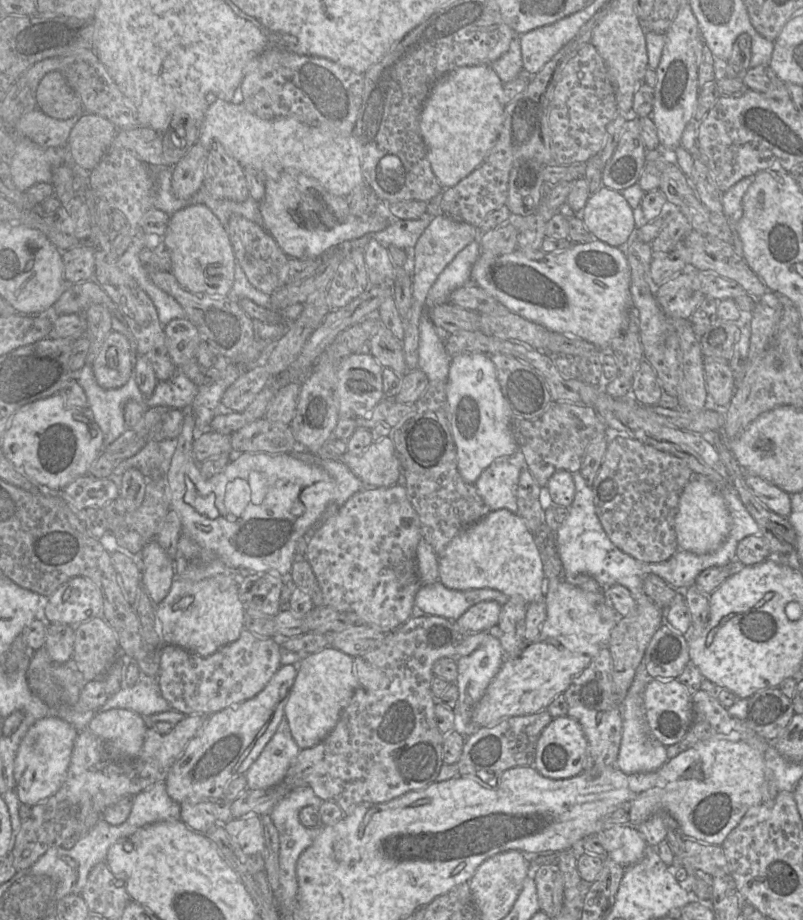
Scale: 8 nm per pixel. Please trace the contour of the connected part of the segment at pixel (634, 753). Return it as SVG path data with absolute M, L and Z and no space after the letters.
M641 661L625 699L621 703L622 739L614 766L625 774L652 772L659 769L668 760L666 746L652 736L645 716L643 696L647 684L652 679L654 678L648 674L645 663Z

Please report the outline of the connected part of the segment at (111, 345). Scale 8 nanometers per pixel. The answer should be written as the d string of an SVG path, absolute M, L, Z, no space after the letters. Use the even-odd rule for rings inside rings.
M112 330L91 365L95 379L102 388L123 386L131 375L131 351L127 338Z

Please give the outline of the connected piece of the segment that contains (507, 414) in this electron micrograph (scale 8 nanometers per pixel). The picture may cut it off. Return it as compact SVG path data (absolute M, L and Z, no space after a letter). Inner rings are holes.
M481 352L461 353L452 357L446 384L447 416L456 446L458 471L463 480L475 484L480 474L494 461L519 451L512 429L511 408L497 380L496 368L490 355Z

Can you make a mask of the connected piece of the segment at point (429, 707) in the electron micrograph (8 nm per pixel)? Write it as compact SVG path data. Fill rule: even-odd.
M415 613L408 621L402 624L396 630L388 633L384 641L376 648L371 651L354 657L354 667L357 679L357 688L355 693L350 700L348 706L343 711L338 723L334 729L317 745L300 750L298 756L293 763L293 765L288 770L284 779L277 785L272 786L267 789L246 789L242 794L240 794L235 800L231 802L231 815L233 819L244 818L250 815L269 815L275 806L283 800L292 791L301 788L309 787L313 792L321 798L323 801L332 801L340 806L345 815L351 814L354 809L364 803L385 803L394 798L402 796L411 791L417 791L426 788L435 782L441 767L443 766L443 743L444 735L440 732L437 726L435 718L435 705L437 703L436 699L433 697L431 692L431 682L434 678L433 666L434 664L442 659L449 658L453 660L458 660L461 657L471 654L476 650L480 644L484 641L488 634L488 631L481 632L468 632L460 629L455 622L449 621L446 618L432 615L424 615L422 613Z

